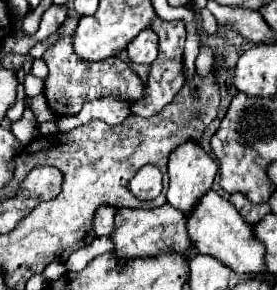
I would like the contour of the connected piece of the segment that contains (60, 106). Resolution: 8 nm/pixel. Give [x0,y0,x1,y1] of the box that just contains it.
[42,16,144,117]

